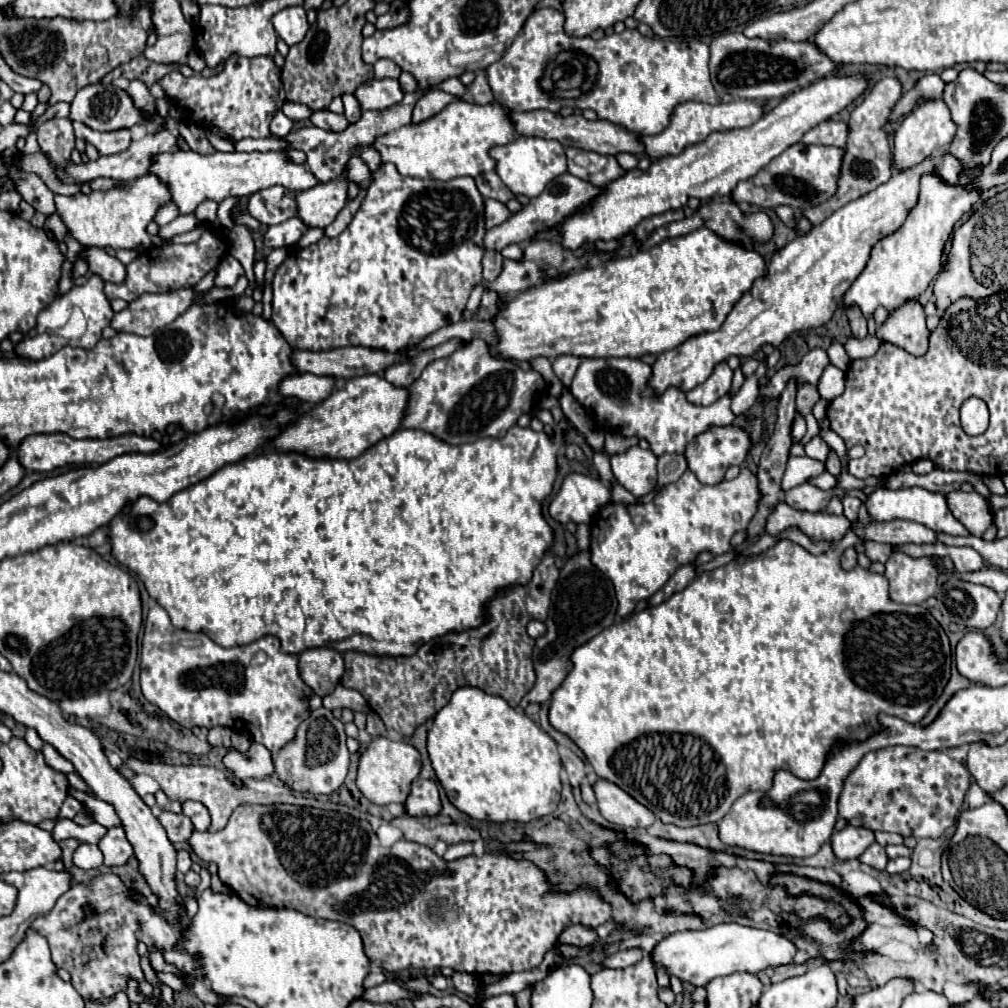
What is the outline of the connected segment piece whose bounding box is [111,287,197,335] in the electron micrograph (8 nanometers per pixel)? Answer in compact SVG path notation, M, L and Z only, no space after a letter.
M191 287L169 293L145 293L131 301L123 311L115 313L111 327L121 333L151 335L185 313L187 307L195 303L195 297L197 295Z

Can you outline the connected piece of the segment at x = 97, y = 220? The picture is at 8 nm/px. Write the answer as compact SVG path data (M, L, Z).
M153 175L139 177L127 185L121 185L119 189L109 191L91 191L89 195L77 193L71 197L55 195L55 207L57 215L65 223L71 237L75 237L83 247L113 247L113 249L133 249L137 245L143 247L159 247L163 243L191 243L197 241L207 226L215 227L212 222L202 222L192 231L178 235L170 240L151 237L145 233L147 223L153 219L157 209L169 201L171 193L169 189Z

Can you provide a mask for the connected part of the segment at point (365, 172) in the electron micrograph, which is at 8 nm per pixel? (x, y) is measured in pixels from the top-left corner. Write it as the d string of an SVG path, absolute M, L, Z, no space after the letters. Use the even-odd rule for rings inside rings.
M359 153L351 155L351 159L345 163L345 177L347 183L355 183L359 189L367 189L373 181L373 173L367 163L359 157Z

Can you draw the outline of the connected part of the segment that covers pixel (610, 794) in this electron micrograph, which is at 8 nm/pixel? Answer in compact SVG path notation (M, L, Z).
M597 779L593 785L597 805L601 815L609 823L617 823L621 827L649 827L655 821L655 815L641 803L637 803L629 793L619 789L611 781Z

